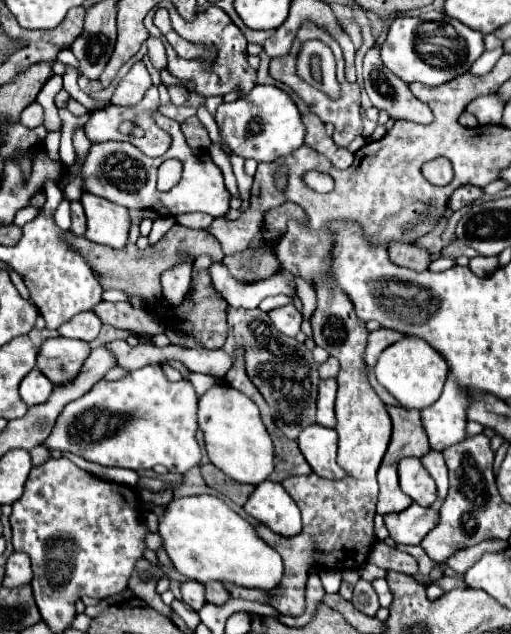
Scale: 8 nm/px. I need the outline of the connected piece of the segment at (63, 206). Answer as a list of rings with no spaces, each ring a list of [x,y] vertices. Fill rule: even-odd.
[[[61,201],[59,207],[53,211],[53,221],[63,229],[63,231],[69,231],[69,225],[71,225],[71,219],[69,219],[69,201]]]

